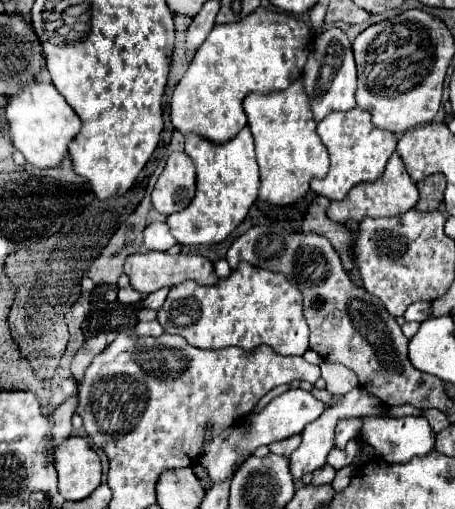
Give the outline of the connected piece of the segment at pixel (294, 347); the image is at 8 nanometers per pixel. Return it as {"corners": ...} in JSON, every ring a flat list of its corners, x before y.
{"corners":[[246,262,216,286,198,286,192,280,172,286,166,302,158,310,158,322,164,332,178,334,190,346,202,350,238,346,244,352,252,352,260,344,266,344,276,354,302,356,310,348,310,330,302,314,302,292,286,276]]}

